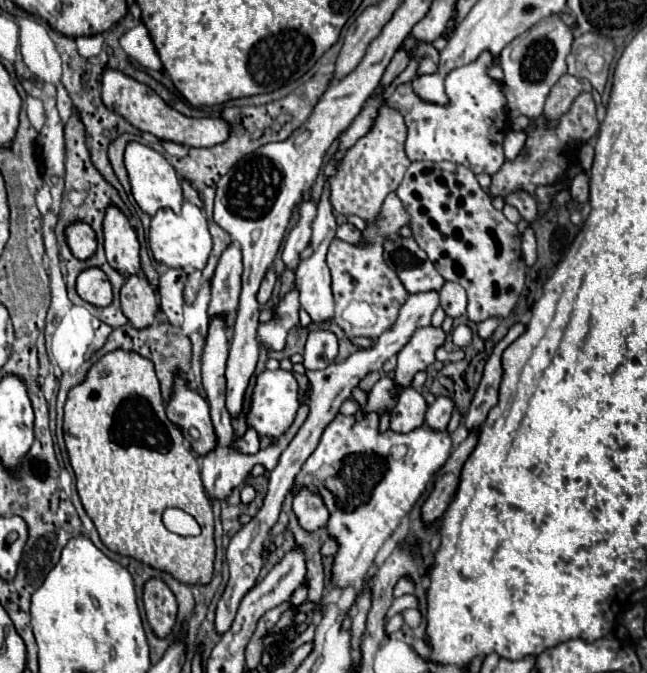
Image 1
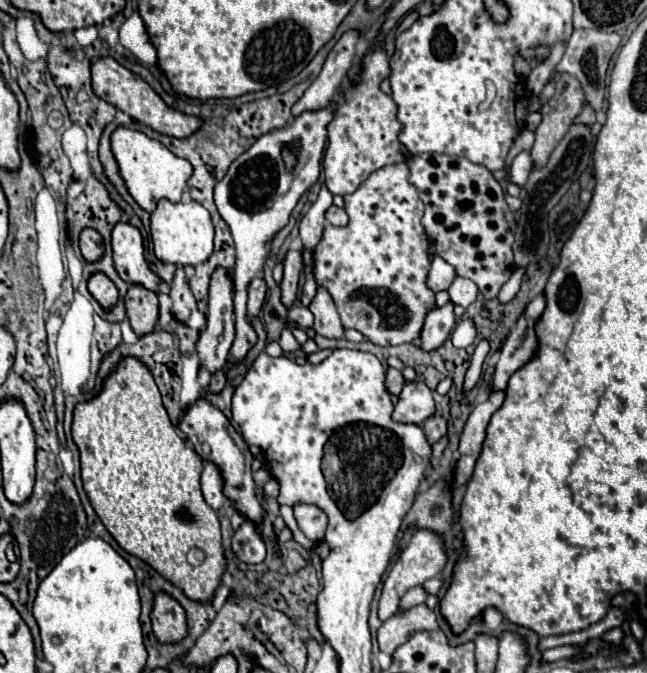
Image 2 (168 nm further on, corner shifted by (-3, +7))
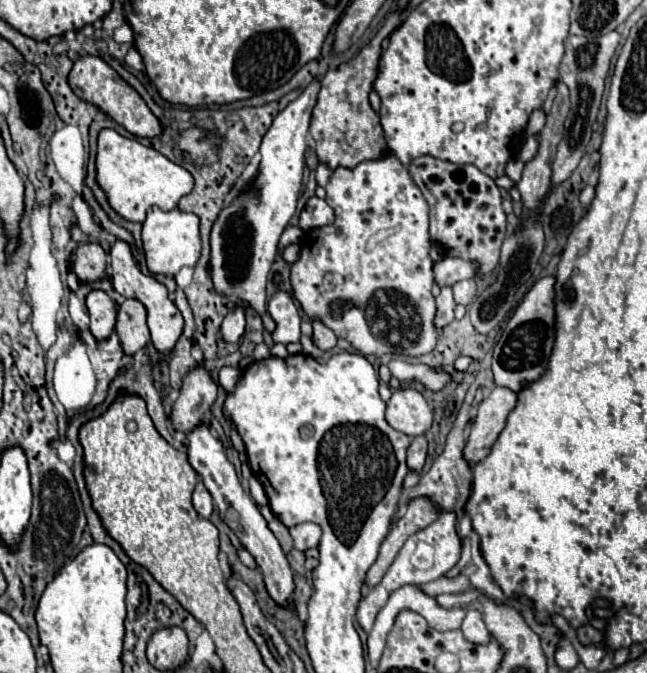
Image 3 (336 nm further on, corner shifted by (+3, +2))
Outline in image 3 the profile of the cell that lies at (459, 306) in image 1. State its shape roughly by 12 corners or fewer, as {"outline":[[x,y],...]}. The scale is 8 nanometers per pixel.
{"outline":[[462,280],[452,286],[456,304],[468,306],[476,296],[476,282]]}

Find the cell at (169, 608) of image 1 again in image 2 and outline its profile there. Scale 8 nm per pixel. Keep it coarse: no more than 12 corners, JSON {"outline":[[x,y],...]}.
{"outline":[[168,593],[154,597],[152,631],[162,643],[186,637],[186,613]]}

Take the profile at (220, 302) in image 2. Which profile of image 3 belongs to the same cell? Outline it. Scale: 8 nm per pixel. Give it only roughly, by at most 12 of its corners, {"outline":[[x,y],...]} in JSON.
{"outline":[[204,366],[184,378],[170,412],[172,428],[190,434],[216,400]]}

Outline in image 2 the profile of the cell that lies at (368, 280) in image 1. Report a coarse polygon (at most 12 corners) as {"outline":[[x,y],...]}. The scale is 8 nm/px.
{"outline":[[406,163],[344,197],[314,279],[376,345],[418,339],[434,293]]}

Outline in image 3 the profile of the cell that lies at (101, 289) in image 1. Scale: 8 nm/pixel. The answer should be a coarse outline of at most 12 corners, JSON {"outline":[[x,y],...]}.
{"outline":[[102,290],[86,296],[90,332],[102,342],[114,332],[116,302]]}

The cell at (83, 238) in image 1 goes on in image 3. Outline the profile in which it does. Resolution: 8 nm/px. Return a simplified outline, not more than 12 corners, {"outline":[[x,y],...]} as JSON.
{"outline":[[78,246],[72,270],[80,282],[108,278],[104,248]]}

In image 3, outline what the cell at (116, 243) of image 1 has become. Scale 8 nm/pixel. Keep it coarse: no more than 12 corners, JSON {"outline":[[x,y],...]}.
{"outline":[[130,246],[110,248],[110,280],[148,312],[154,348],[174,350],[184,318],[168,290],[140,272]]}

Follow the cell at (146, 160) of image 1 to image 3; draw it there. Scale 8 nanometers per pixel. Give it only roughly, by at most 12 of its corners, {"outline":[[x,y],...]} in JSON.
{"outline":[[112,128],[98,134],[96,182],[130,222],[174,210],[192,174]]}

